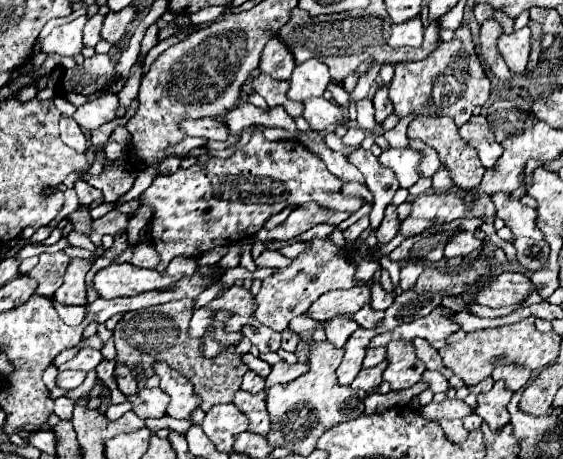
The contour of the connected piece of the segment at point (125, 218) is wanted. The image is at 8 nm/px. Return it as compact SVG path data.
M112 210L108 214L104 214L102 218L94 220L92 224L92 234L90 234L90 240L96 247L102 247L102 236L104 234L122 234L128 230L128 222L130 222L130 216L128 214L122 214L118 210Z

